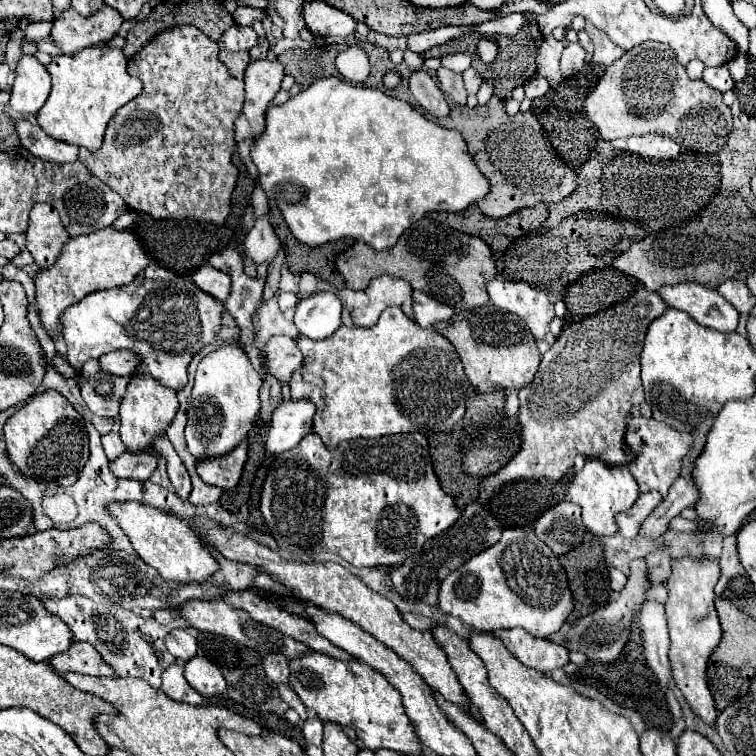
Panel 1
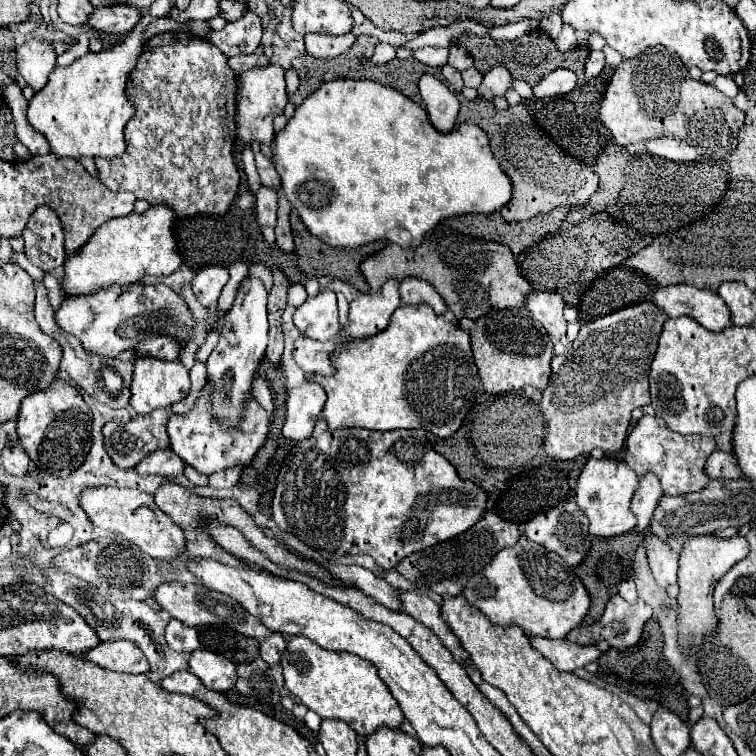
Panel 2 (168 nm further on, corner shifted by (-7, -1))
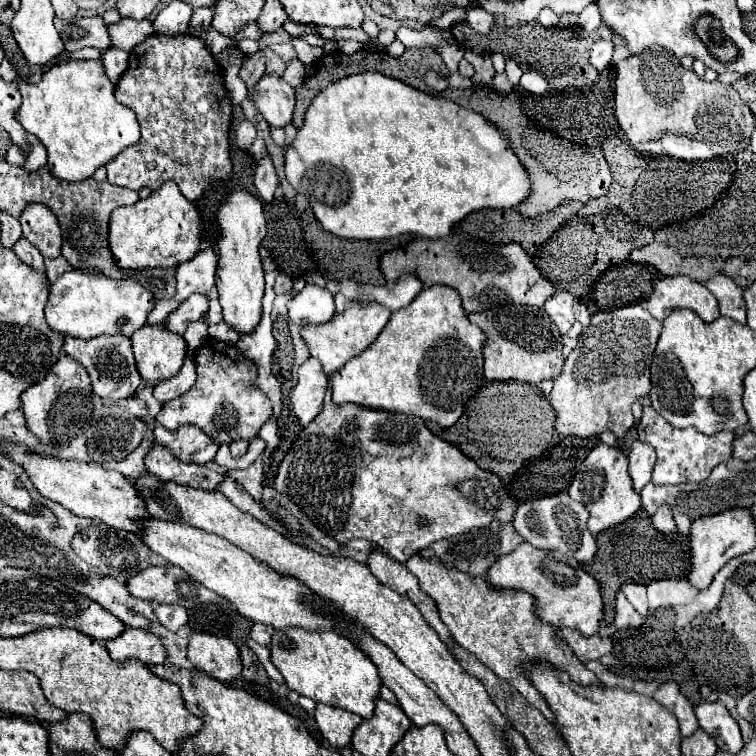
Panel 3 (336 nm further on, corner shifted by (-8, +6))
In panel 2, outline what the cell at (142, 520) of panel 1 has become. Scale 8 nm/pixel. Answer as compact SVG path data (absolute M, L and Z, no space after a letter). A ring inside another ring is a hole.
M97 487L87 489L81 495L81 507L93 521L93 525L107 529L111 533L119 533L131 543L135 543L143 553L151 555L153 559L163 561L175 561L177 557L187 553L185 547L185 535L171 517L167 517L159 507L155 507L153 495L147 495L137 489L119 489L119 487Z

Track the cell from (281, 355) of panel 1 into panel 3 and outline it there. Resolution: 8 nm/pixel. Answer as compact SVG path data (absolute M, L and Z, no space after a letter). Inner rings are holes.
M350 302L346 306L344 312L336 314L332 320L324 322L324 324L314 324L314 326L304 326L302 328L302 338L306 340L306 346L310 350L310 356L318 358L322 362L322 368L326 374L336 372L338 368L342 368L350 358L358 356L362 350L366 350L376 336L380 334L380 330L386 326L390 318L390 310L378 304L358 304L358 302Z

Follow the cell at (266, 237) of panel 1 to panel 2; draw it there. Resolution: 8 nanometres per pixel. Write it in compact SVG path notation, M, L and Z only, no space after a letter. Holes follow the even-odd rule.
M261 187L255 195L255 213L259 227L277 225L277 193L273 189Z

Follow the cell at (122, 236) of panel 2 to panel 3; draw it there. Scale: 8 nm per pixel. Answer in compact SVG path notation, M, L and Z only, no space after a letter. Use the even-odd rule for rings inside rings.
M168 180L146 200L118 208L110 220L110 248L120 268L176 268L180 262L192 260L200 250L202 218L198 208L186 200L178 184Z

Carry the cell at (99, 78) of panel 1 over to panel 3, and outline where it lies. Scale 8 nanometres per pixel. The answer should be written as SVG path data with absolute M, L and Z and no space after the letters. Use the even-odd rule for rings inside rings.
M70 60L50 68L38 84L20 80L22 106L16 120L36 136L48 154L50 172L66 182L90 178L118 152L140 140L136 114L114 98L114 84L104 74L100 60Z

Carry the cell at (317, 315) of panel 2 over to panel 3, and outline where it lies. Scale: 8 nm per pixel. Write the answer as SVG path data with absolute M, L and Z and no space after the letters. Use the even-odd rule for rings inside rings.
M306 284L290 302L288 302L288 318L294 324L310 326L324 324L334 316L334 296L320 286Z

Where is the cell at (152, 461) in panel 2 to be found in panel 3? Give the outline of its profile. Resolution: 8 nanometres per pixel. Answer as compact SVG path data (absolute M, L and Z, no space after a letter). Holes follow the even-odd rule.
M160 424L154 428L154 440L166 448L172 450L172 454L184 462L196 462L196 464L208 464L214 460L218 452L218 444L208 438L208 434L200 432L196 424L180 426L176 430L168 430Z

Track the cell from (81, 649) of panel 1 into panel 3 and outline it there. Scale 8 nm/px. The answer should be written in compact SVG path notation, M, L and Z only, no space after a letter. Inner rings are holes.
M126 628L114 640L106 642L106 648L112 660L128 660L136 658L144 664L166 664L166 652L160 636L144 630L144 628Z

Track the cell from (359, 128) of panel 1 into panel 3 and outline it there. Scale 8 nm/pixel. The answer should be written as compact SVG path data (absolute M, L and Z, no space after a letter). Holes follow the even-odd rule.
M362 72L362 74L342 78L338 82L332 82L312 100L310 108L306 110L304 126L298 130L296 140L292 142L292 146L286 152L286 178L298 194L306 196L318 222L324 226L324 230L328 230L340 238L350 238L350 240L386 240L386 238L394 238L400 234L444 238L444 236L450 236L450 230L460 220L464 220L470 212L482 210L482 208L514 208L520 202L524 202L532 192L528 172L520 164L518 156L512 152L508 138L494 124L490 124L482 114L462 108L446 98L438 98L428 92L420 92L420 90L406 86L404 82L398 82L396 78L388 78L380 72Z

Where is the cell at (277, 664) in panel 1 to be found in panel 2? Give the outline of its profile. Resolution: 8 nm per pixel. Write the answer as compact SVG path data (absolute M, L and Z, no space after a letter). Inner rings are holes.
M273 633L269 639L261 641L259 655L261 655L261 659L263 659L269 667L275 667L275 665L279 665L279 659L281 659L285 647L287 647L287 643L285 643L283 635Z

